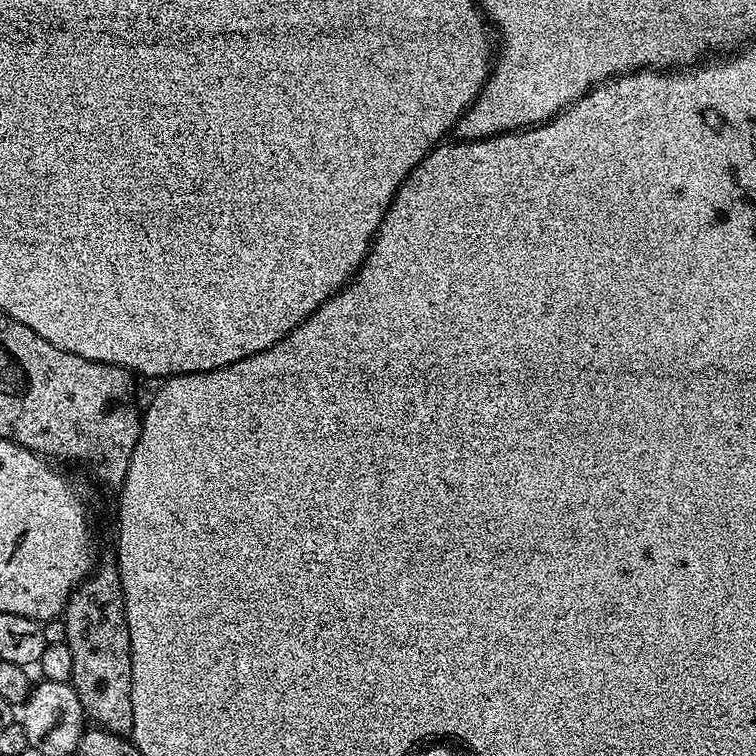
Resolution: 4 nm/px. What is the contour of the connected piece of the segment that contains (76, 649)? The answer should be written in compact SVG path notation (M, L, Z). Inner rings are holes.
M120 579L116 582L116 592L120 592L120 596L71 596L68 599L70 610L64 610L62 623L64 636L68 639L68 656L72 659L70 683L77 692L85 715L105 731L125 735L131 731L133 724L132 659L130 630L124 609L127 589L122 586Z

